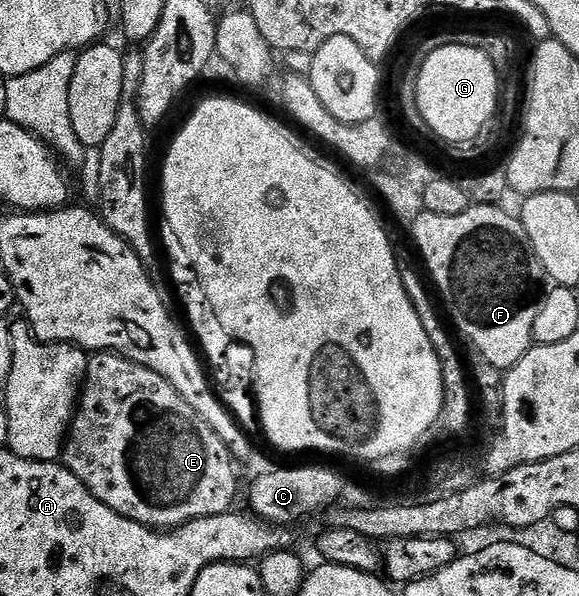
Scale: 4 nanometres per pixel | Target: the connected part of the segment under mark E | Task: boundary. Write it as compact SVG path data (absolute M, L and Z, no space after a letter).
M96 352L89 357L76 413L64 439L62 462L70 472L74 472L74 476L78 476L78 480L82 480L82 484L86 484L86 488L95 498L102 500L102 504L106 504L106 508L114 508L114 512L143 526L151 526L153 530L169 531L190 520L198 520L215 514L227 514L233 509L232 501L236 498L235 464L237 463L226 448L226 444L218 436L218 432L214 432L214 428L210 428L210 424L206 424L206 420L202 420L202 416L198 416L198 412L194 412L194 408L190 408L186 400L182 400L178 391L161 374L134 360L123 358L120 354Z

